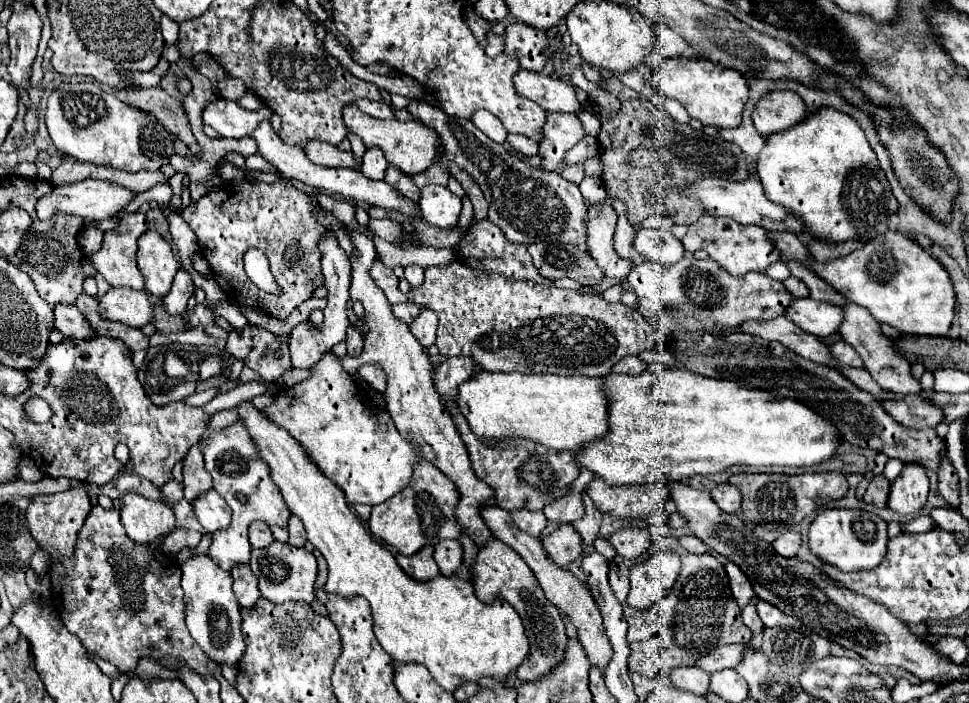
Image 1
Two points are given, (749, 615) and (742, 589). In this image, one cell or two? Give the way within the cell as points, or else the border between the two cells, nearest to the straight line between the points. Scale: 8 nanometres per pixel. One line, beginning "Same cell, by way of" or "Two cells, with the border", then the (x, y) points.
Two cells, with the border (741, 609), (744, 609), (750, 603), (750, 600), (753, 600), (753, 597), (755, 595)

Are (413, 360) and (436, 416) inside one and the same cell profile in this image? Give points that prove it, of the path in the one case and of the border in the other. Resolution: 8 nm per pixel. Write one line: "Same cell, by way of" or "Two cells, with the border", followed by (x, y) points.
Same cell, by way of (425, 388)

